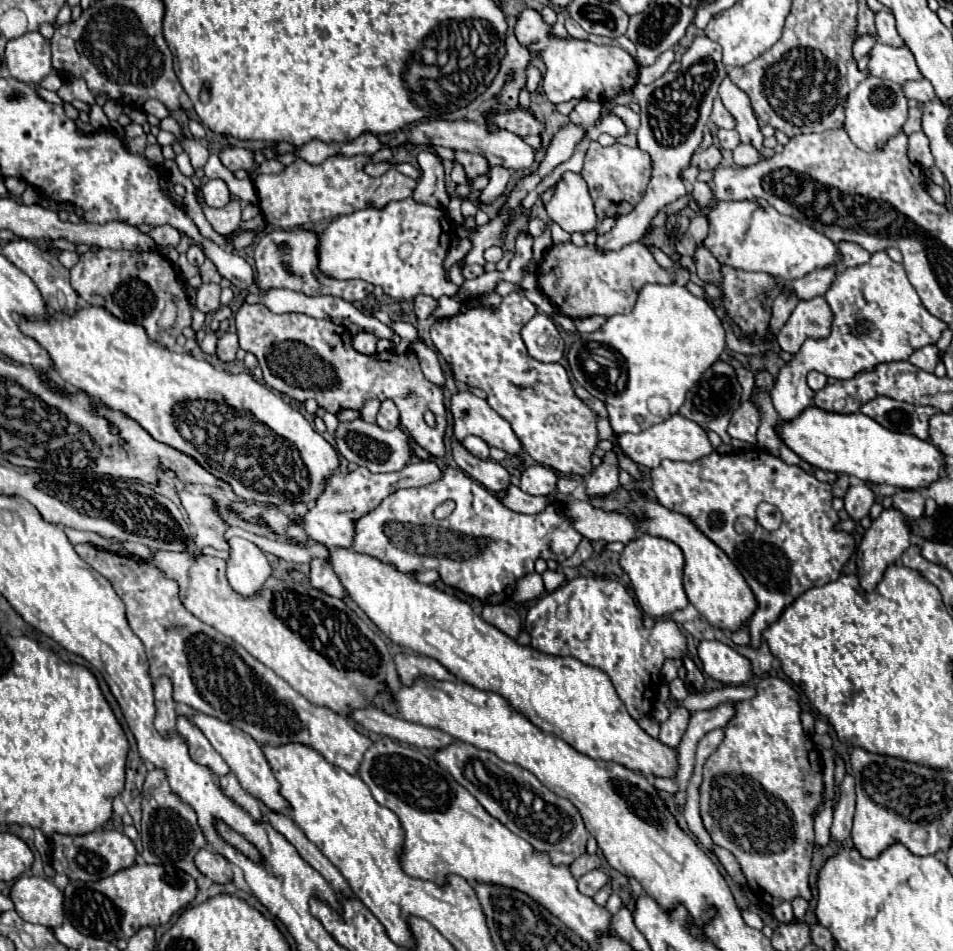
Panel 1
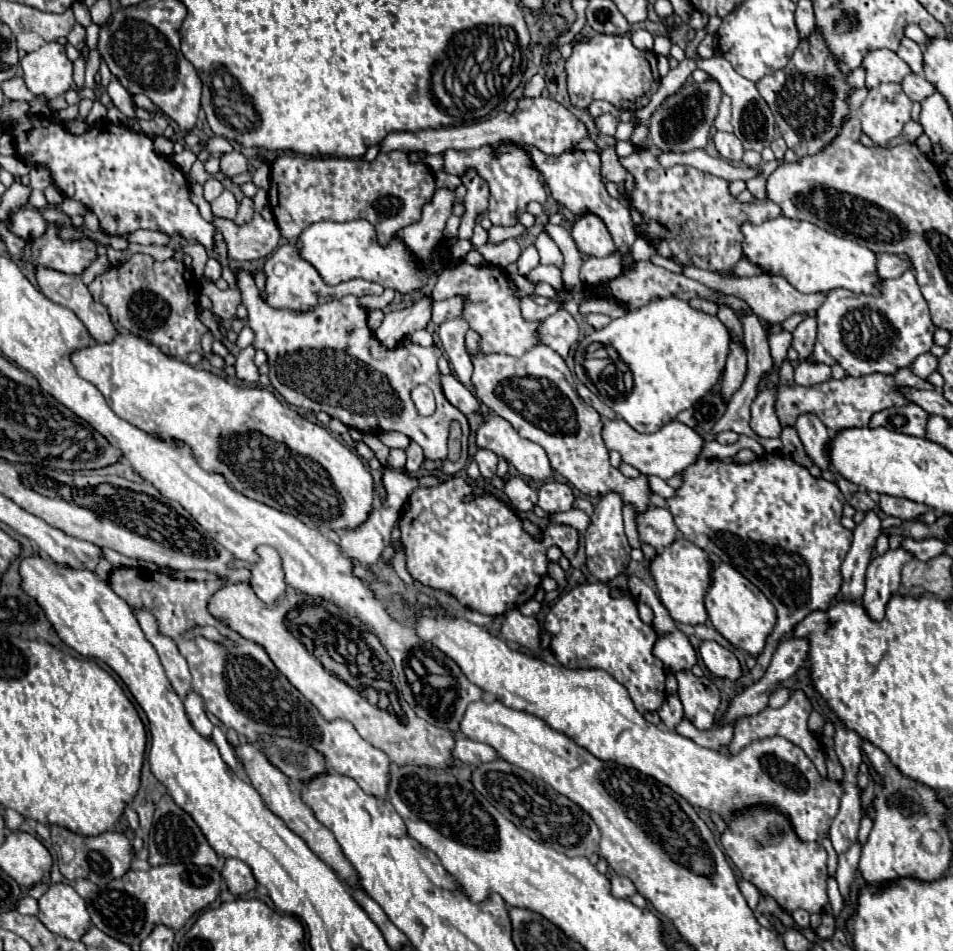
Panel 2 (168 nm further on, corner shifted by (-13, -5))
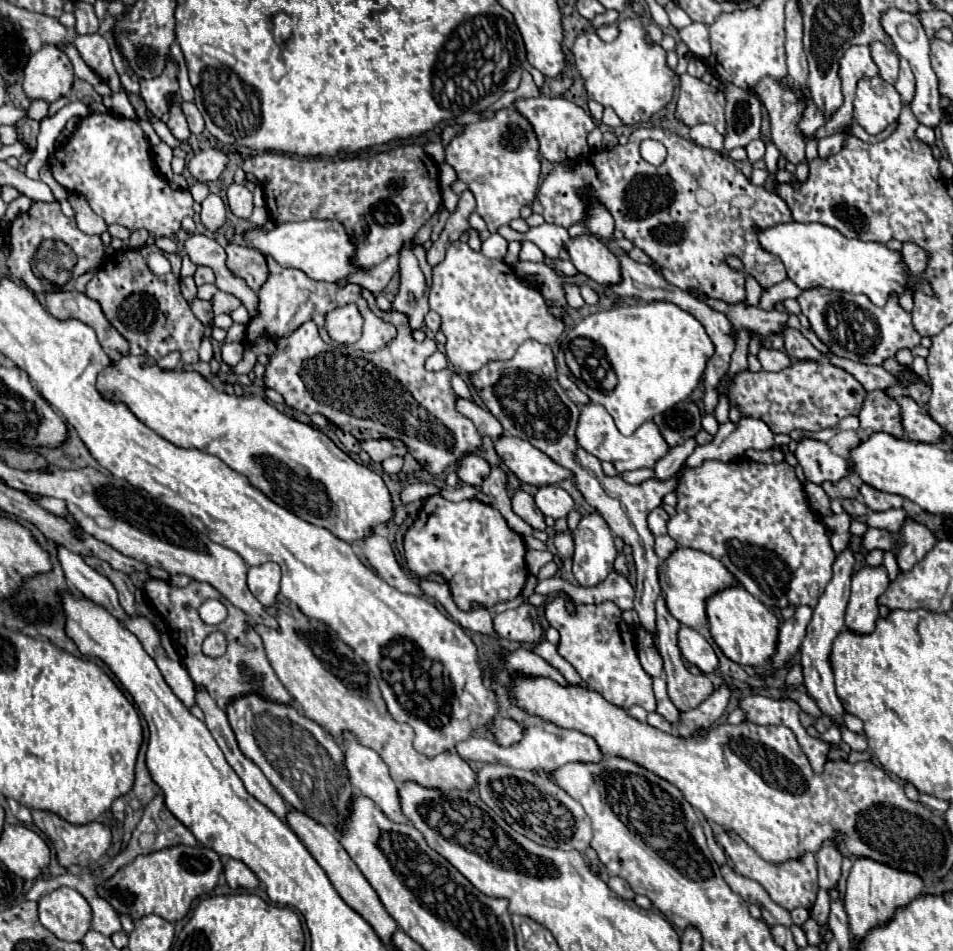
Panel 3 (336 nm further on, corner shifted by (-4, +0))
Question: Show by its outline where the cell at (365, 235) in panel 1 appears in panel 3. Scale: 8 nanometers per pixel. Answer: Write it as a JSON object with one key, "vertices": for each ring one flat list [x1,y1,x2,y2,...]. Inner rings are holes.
{"vertices":[[305,220,305,222,285,222,269,228,249,228,245,230,245,240,251,248,261,252,263,256,271,256,277,264,285,268,303,270,313,280,337,282,347,274,357,272,349,264,349,256,353,256,353,244,349,244,349,236,341,224,331,220]]}

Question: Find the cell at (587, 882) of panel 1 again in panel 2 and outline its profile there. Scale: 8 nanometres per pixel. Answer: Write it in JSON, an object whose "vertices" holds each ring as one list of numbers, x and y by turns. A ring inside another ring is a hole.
{"vertices":[[614,875,614,877,610,879,610,883,612,883,612,895,614,895,614,897,626,899,626,897,630,897,630,895,634,895,634,893,636,893,634,883,632,883,628,877]]}

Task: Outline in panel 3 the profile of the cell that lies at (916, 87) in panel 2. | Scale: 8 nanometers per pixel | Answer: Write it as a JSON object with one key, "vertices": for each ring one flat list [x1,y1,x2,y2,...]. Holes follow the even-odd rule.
{"vertices":[[871,42,869,50,873,56,873,62,879,66,879,76,885,82,895,84,899,74,899,56,893,50,889,50,883,42]]}

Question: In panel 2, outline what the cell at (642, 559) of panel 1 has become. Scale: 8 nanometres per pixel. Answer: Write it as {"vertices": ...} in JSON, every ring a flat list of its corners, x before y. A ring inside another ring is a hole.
{"vertices":[[688,539,674,541,672,545,658,551,650,559,648,571,650,571,650,577,654,579,656,593,676,623,698,625,708,619,706,607,704,607,704,593,710,585,710,579,708,579,710,569,712,569,710,555,704,549,700,549,698,545,690,543]]}

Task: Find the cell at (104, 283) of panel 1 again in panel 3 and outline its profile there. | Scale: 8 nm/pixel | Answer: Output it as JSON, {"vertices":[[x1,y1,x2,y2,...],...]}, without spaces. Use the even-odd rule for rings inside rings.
{"vertices":[[157,246,127,250,109,258,97,270,97,274,89,280,85,294,101,304,103,314,119,330,121,336,125,336,133,344,139,344,139,348,145,350,145,354,149,354,151,358,157,360,171,352,179,352,183,364,195,364,199,362,197,352,203,338,203,324,195,318,189,302,181,296,179,270,181,254,169,254],[151,252,165,254,173,270,165,276,155,276,147,266]]}

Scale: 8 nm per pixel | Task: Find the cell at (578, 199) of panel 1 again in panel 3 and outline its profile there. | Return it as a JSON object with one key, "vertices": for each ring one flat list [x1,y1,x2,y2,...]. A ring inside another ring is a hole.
{"vertices":[[593,236,573,238,567,244,567,252,573,266,599,286,615,286,621,282,619,258]]}

